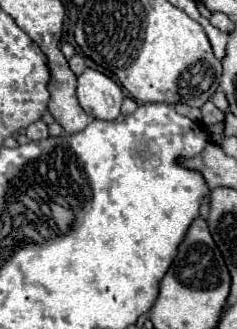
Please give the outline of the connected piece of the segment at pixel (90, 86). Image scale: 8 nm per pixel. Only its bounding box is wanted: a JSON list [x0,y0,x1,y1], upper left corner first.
[77,69,125,121]

